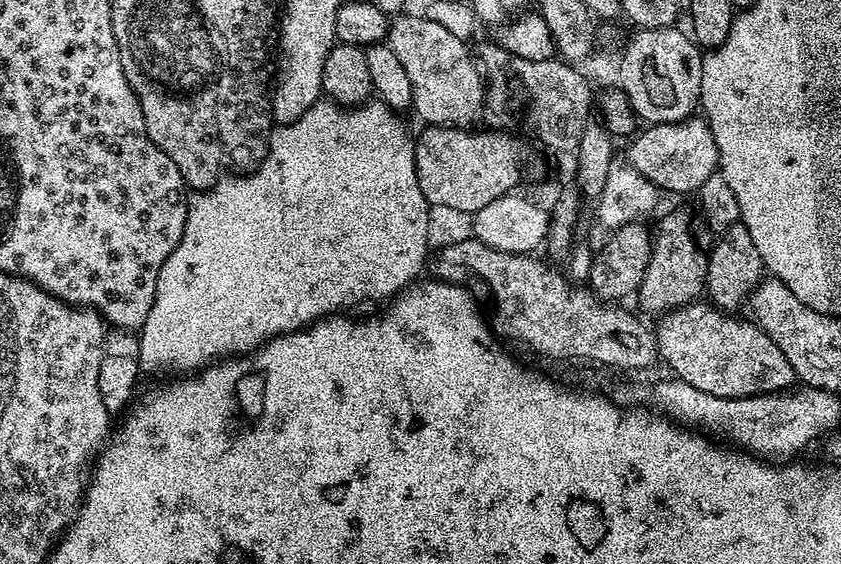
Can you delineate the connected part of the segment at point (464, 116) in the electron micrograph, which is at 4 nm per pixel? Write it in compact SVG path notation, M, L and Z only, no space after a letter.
M400 14L388 25L386 43L390 50L394 50L398 62L402 62L406 75L410 77L412 87L411 111L417 112L425 121L425 125L444 125L454 128L472 128L480 120L480 115L486 109L486 81L484 73L469 45L465 41L454 38L449 30L438 26L438 22L428 20L424 14L408 16Z

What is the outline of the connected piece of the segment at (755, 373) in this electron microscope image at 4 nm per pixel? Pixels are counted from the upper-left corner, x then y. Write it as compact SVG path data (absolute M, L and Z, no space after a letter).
M693 302L685 308L675 308L672 312L663 313L659 317L660 325L655 325L656 350L661 361L668 363L668 368L675 379L690 382L694 390L706 390L706 394L714 394L718 398L746 398L761 396L771 392L782 392L791 389L797 383L790 362L786 362L786 354L774 346L772 339L765 334L751 319L739 320L736 314L722 312L713 308L711 303Z

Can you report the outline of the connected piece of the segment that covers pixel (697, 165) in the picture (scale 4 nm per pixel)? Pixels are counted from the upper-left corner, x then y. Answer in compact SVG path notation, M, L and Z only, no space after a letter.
M689 118L676 124L648 124L631 137L632 145L626 153L626 160L634 170L642 174L659 188L661 193L692 192L699 193L706 178L717 175L720 155L710 126L703 118Z

